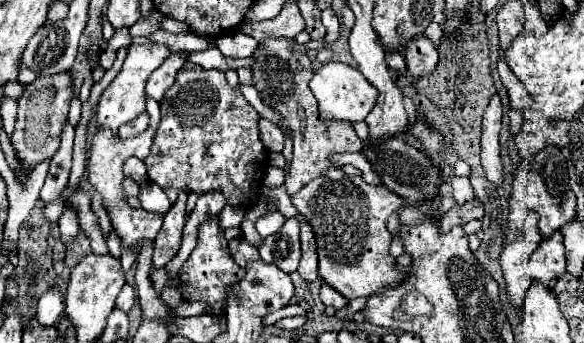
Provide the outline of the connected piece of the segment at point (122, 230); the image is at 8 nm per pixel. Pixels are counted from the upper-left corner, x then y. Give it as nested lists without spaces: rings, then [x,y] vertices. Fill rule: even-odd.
[[[145,96],[146,112],[149,114],[150,124],[147,128],[147,132],[137,135],[137,138],[119,138],[113,130],[107,130],[107,128],[99,128],[95,130],[93,134],[93,140],[91,140],[91,148],[89,148],[89,162],[87,162],[87,178],[89,178],[89,184],[95,188],[95,192],[101,194],[103,198],[103,208],[105,212],[109,214],[111,218],[111,224],[121,240],[121,246],[123,248],[131,248],[135,252],[135,256],[139,256],[141,252],[141,242],[143,240],[155,240],[163,220],[161,220],[161,214],[153,214],[153,212],[145,212],[142,208],[131,208],[127,204],[127,198],[123,196],[123,162],[131,156],[137,156],[137,158],[147,158],[149,154],[149,148],[151,148],[151,142],[153,142],[153,130],[157,129],[157,124],[160,120],[160,106],[156,100],[153,100],[151,96]]]

